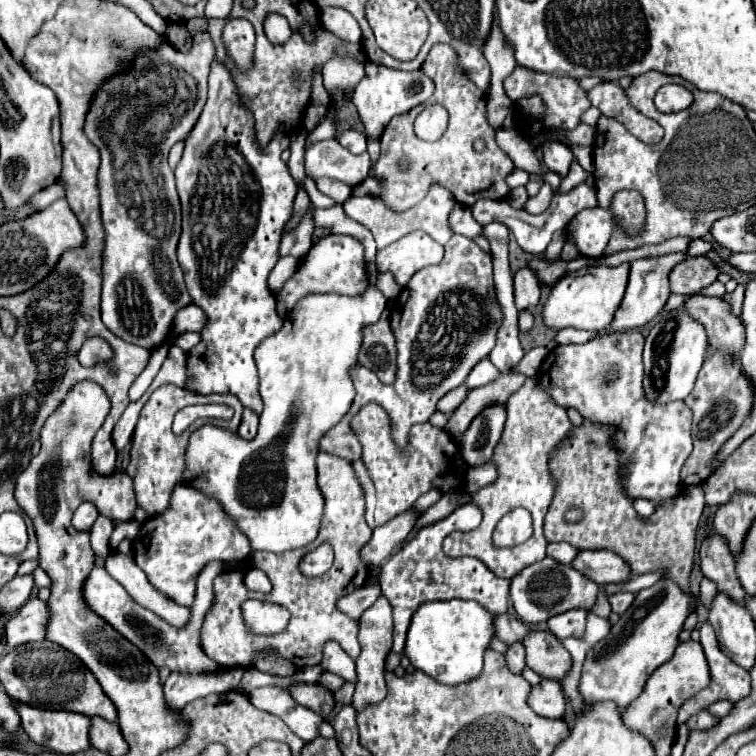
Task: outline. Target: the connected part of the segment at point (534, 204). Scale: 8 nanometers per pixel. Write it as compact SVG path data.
M542 184L539 194L533 196L533 198L529 198L529 200L525 202L523 210L529 212L529 214L541 214L541 212L547 210L551 198L553 198L553 190L551 190L547 184Z

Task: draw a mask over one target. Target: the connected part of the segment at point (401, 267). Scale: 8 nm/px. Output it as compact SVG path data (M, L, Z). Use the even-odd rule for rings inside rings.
M413 232L377 252L377 272L391 272L399 288L421 268L439 264L443 260L443 246L429 234Z

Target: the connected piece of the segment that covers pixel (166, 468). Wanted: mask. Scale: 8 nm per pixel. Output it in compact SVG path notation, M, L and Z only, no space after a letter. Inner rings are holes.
M173 384L161 386L157 388L155 394L151 394L149 402L143 406L141 410L141 420L135 428L135 438L133 438L133 450L131 450L131 462L129 462L129 476L135 482L135 492L137 492L137 502L141 508L145 508L147 518L151 518L153 514L161 514L165 508L169 508L169 496L173 494L173 488L177 486L177 482L181 480L183 472L185 472L185 452L188 444L187 440L182 440L182 434L175 436L172 431L172 424L175 414L191 404L215 404L215 402L223 402L227 406L231 406L235 410L233 418L228 421L222 421L221 427L237 432L239 422L241 422L241 412L243 406L236 396L232 394L193 394L193 392L185 392L179 390Z

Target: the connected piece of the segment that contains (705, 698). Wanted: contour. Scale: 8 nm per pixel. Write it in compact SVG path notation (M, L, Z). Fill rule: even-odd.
M705 622L699 632L701 632L701 646L703 646L703 652L705 652L707 664L709 664L711 684L709 684L707 688L703 688L701 692L697 692L693 698L689 698L689 700L679 708L679 716L677 716L677 722L679 722L679 724L681 724L683 720L689 720L691 714L697 714L699 710L707 708L711 702L717 702L717 700L731 700L731 702L735 702L735 700L743 700L743 698L749 696L749 692L751 692L751 676L749 676L749 672L745 672L741 666L737 666L733 660L729 660L729 658L721 652L721 648L719 648L719 644L717 644L717 636L715 636L711 624Z

